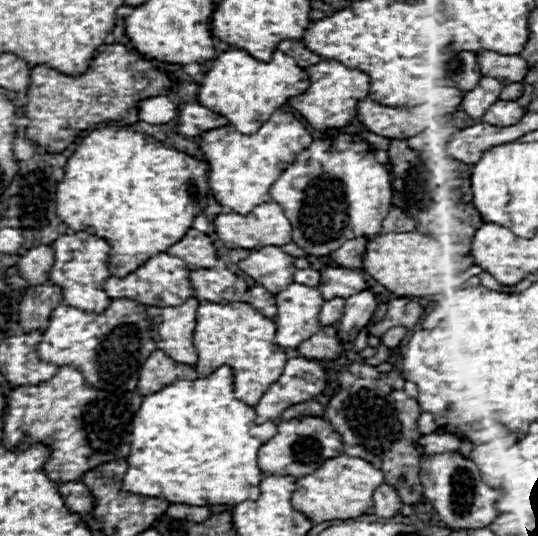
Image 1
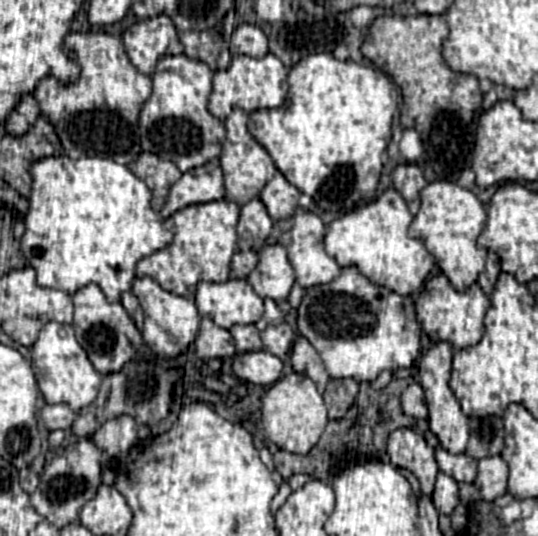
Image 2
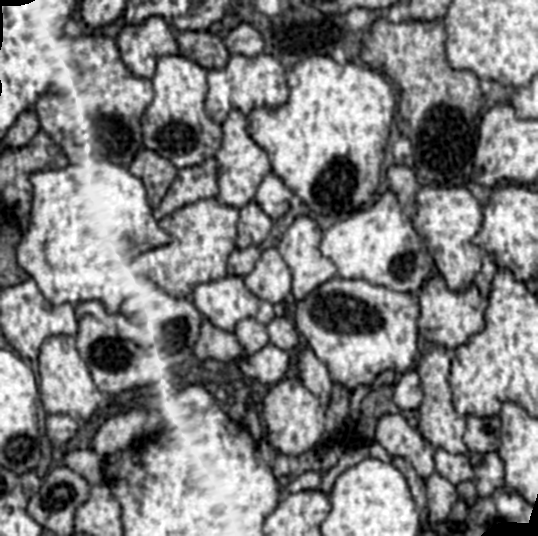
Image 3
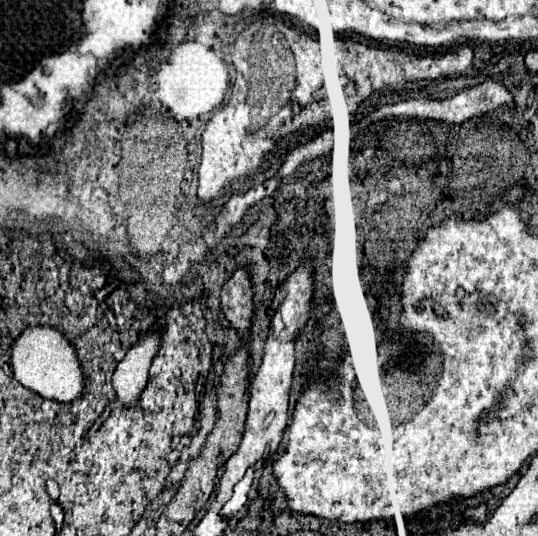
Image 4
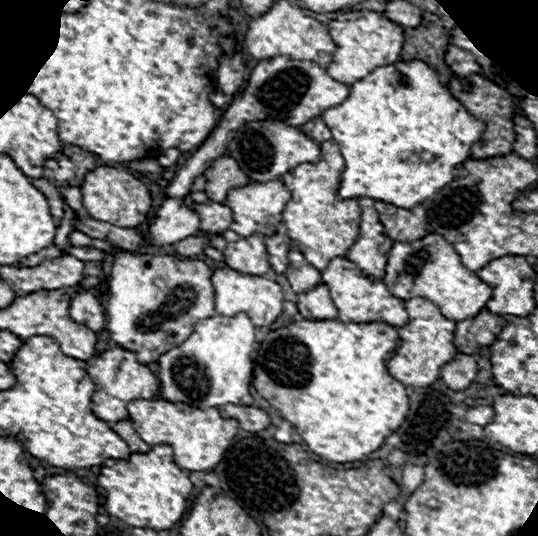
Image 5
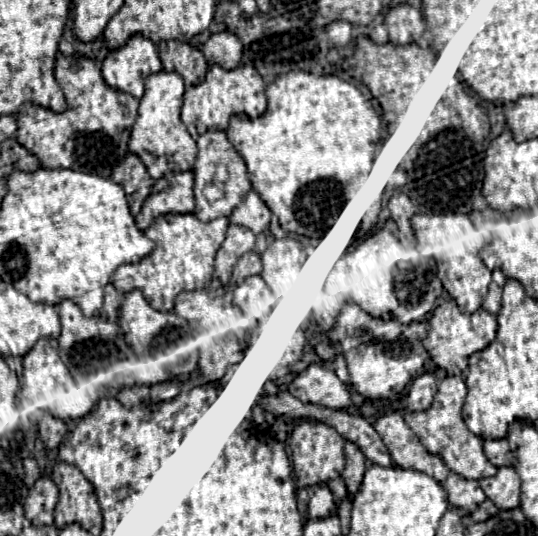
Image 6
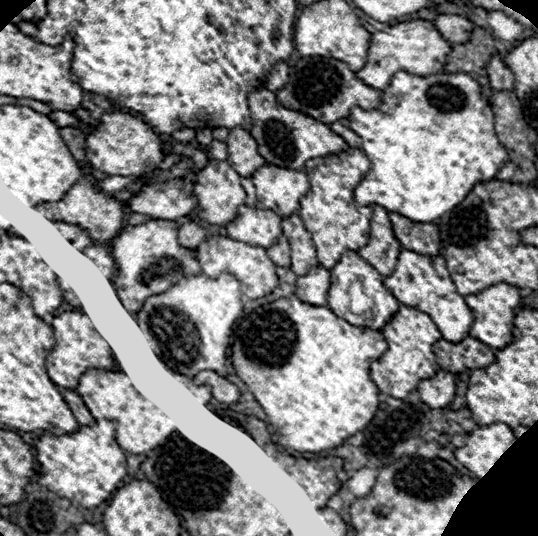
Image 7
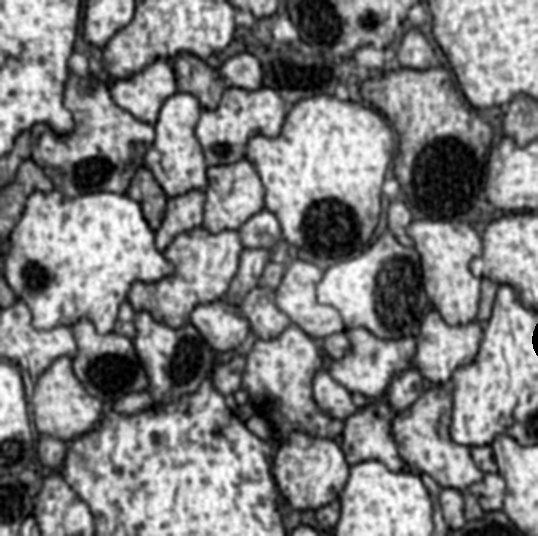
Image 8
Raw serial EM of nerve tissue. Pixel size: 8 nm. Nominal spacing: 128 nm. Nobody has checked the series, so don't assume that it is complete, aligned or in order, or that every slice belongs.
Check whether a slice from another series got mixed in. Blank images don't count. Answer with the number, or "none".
4

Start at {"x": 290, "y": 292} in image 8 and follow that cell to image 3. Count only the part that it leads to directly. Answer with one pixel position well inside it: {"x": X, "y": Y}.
{"x": 299, "y": 246}

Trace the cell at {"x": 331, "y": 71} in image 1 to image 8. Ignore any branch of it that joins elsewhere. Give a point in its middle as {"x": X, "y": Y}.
{"x": 442, "y": 348}

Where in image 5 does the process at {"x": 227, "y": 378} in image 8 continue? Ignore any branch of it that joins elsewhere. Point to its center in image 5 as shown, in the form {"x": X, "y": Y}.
{"x": 222, "y": 174}

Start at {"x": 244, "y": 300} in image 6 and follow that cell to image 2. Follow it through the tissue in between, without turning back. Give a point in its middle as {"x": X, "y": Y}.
{"x": 274, "y": 277}

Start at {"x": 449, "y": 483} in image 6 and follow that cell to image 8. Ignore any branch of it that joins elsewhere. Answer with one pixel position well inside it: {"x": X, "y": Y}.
{"x": 452, "y": 503}

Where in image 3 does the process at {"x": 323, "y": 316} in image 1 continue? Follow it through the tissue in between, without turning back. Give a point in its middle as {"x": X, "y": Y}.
{"x": 252, "y": 336}

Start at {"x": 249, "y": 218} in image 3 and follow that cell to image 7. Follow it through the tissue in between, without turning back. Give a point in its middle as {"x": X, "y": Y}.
{"x": 301, "y": 246}

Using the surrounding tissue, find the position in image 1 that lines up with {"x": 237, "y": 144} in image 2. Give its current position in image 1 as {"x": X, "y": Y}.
{"x": 143, "y": 290}

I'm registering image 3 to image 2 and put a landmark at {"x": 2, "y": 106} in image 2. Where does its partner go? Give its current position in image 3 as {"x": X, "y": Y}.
{"x": 4, "y": 112}

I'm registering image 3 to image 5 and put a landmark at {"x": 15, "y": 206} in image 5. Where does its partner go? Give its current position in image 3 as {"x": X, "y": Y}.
{"x": 361, "y": 506}

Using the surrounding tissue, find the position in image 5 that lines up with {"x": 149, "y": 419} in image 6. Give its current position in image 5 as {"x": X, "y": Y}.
{"x": 201, "y": 83}

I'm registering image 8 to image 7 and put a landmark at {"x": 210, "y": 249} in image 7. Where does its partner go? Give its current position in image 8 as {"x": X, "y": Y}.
{"x": 317, "y": 323}

